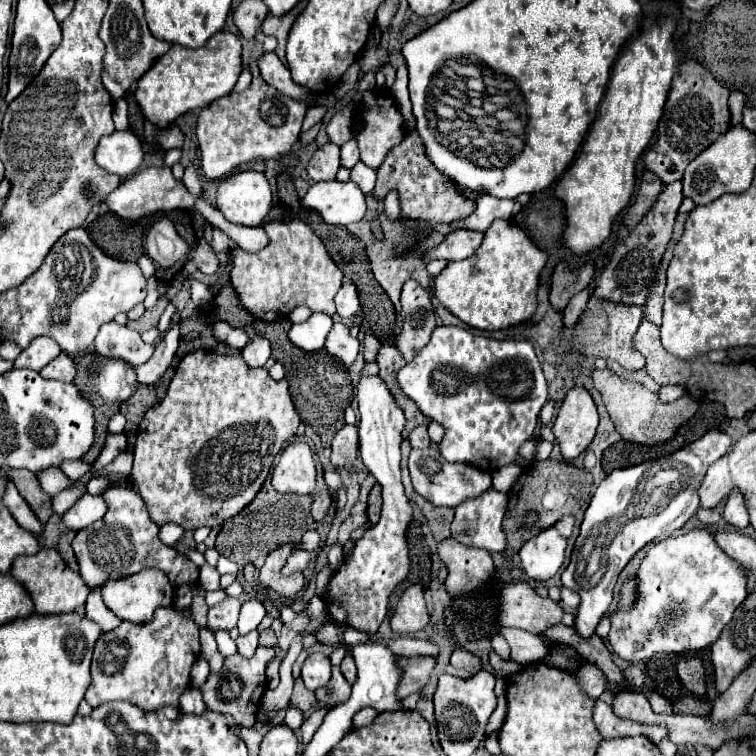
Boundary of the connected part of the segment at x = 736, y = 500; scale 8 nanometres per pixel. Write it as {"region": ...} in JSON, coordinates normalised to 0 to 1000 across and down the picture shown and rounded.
{"region":[[[978,649],[967,652],[959,676],[962,676],[959,689],[964,694],[970,694],[975,700],[988,700],[991,697],[991,679],[988,679],[988,671],[983,665],[983,655],[978,655]]]}

